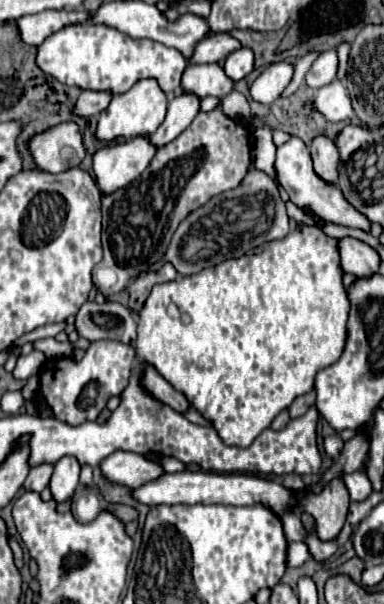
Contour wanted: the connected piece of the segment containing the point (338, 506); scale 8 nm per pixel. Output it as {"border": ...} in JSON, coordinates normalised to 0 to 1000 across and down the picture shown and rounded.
{"border":[[[872,793],[841,810],[841,816],[820,820],[820,826],[794,826],[784,833],[768,833],[758,846],[815,853],[831,892],[852,896],[852,892],[878,892],[883,879],[893,876],[904,843],[909,843],[904,806],[888,793]]]}

